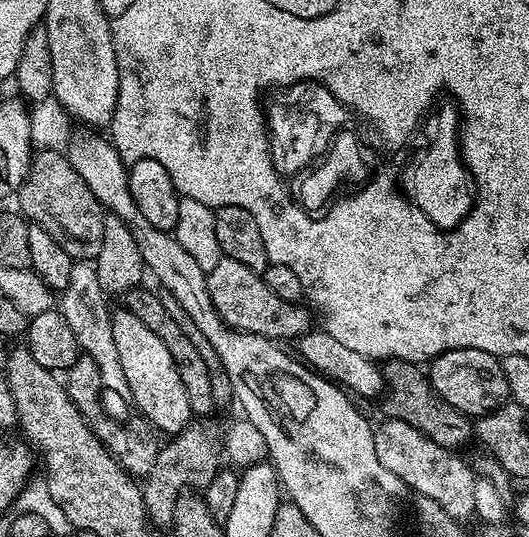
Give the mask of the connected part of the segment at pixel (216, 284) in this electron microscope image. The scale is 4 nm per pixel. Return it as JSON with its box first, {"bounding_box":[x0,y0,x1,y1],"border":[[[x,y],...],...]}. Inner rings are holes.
{"bounding_box":[206,258,308,340],"border":[[[222,258],[217,260],[213,269],[206,271],[206,275],[209,300],[213,300],[213,308],[217,308],[223,323],[232,330],[249,332],[272,340],[284,340],[283,338],[298,340],[307,333],[308,307],[298,302],[281,300],[277,292],[273,292],[265,285],[260,271],[245,268],[245,264],[241,264],[238,260]]]}

